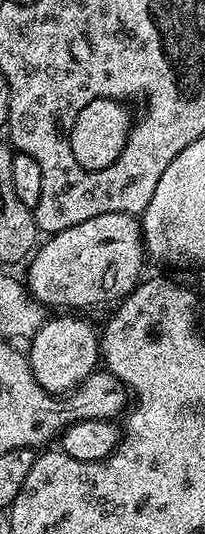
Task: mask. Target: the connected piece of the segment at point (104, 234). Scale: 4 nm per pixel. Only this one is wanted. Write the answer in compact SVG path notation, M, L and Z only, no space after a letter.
M110 212L94 216L94 220L82 220L82 224L74 224L74 228L66 228L41 241L27 263L26 289L46 308L115 303L141 281L144 262L144 235L139 221L131 214Z

